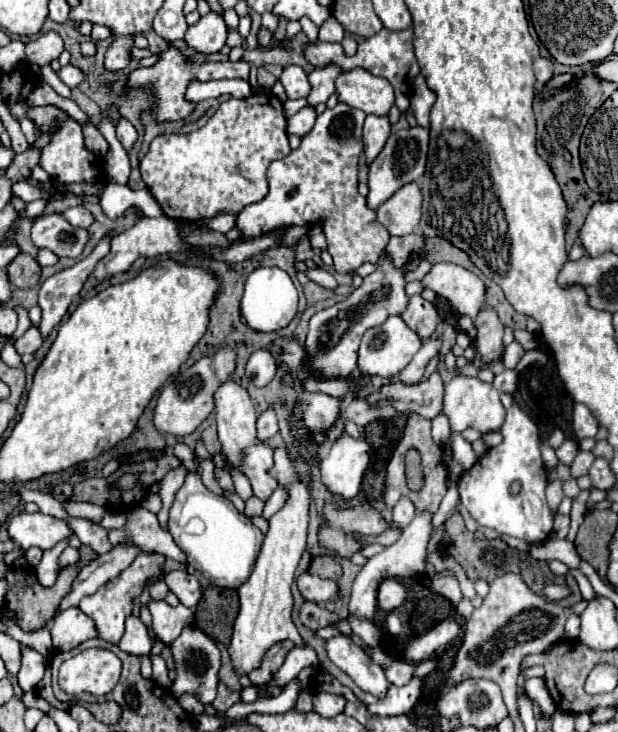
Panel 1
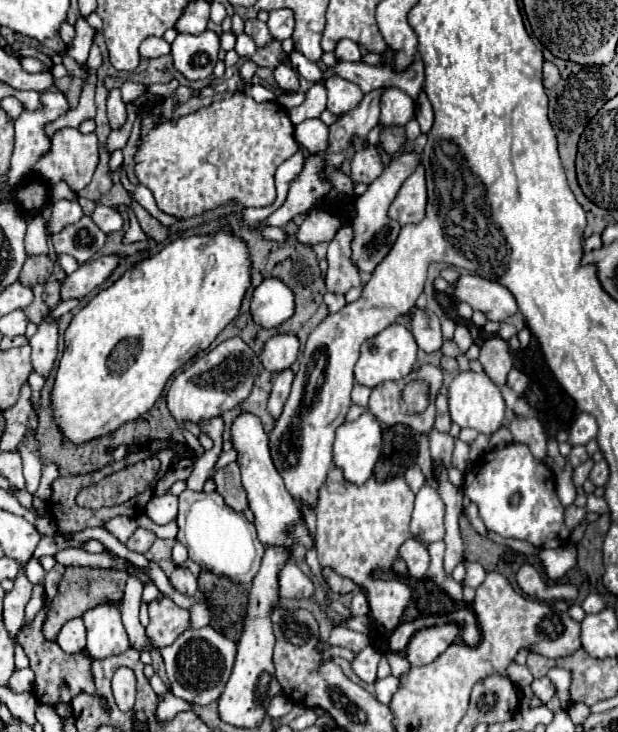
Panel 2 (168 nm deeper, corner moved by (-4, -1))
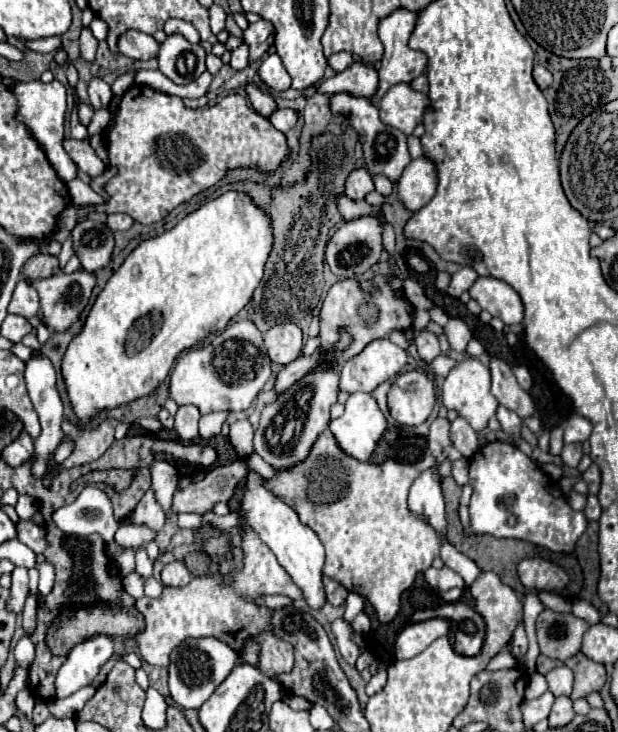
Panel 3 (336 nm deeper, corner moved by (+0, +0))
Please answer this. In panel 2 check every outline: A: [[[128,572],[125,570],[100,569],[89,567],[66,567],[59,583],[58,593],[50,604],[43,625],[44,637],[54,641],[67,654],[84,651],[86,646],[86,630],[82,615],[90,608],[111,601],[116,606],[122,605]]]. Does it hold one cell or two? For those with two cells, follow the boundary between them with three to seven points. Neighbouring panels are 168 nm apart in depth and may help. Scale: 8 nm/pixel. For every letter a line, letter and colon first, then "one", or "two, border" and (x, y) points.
A: two, border (81, 618), (71, 618), (58, 632), (56, 641)

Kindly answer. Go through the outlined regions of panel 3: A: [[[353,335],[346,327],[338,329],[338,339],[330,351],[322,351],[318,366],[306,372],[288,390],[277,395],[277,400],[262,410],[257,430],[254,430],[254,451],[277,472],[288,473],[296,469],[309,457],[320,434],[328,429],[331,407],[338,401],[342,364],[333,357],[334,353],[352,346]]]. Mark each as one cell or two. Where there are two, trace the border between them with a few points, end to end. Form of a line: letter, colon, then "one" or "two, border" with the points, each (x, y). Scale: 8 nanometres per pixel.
A: one

